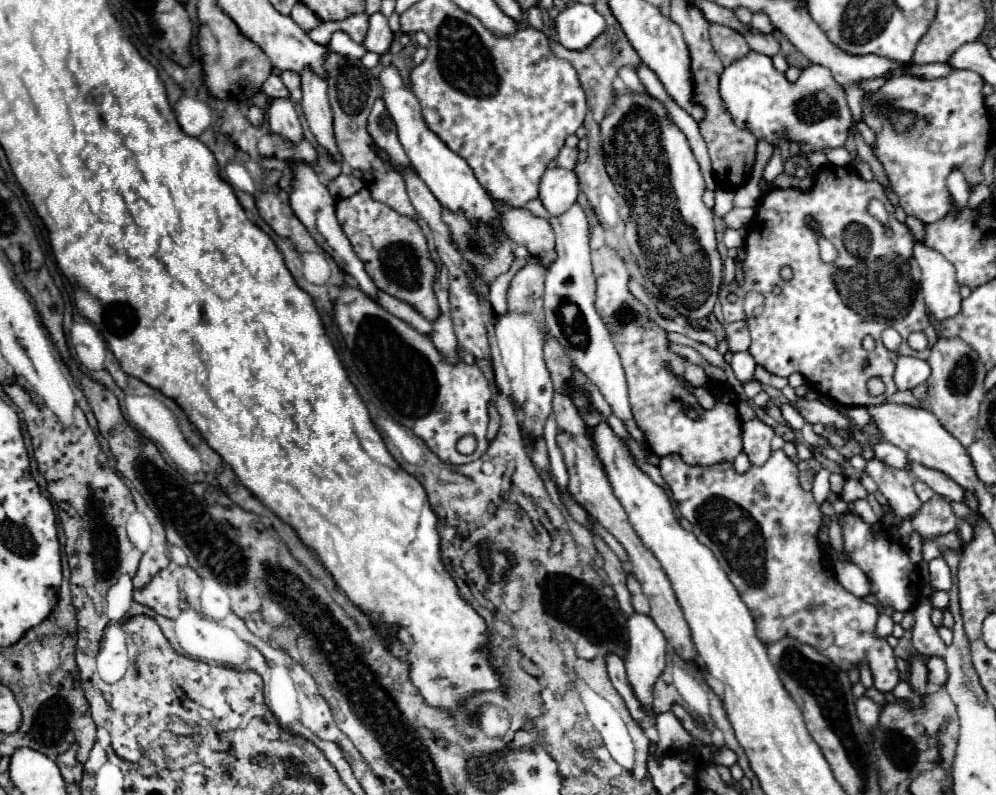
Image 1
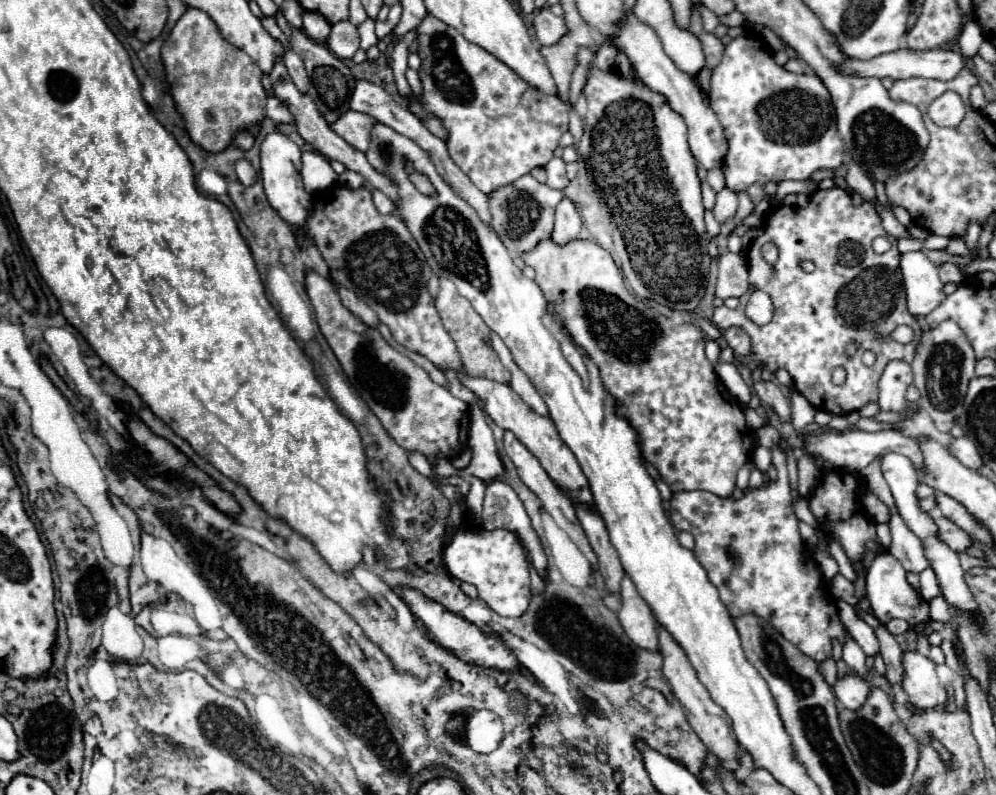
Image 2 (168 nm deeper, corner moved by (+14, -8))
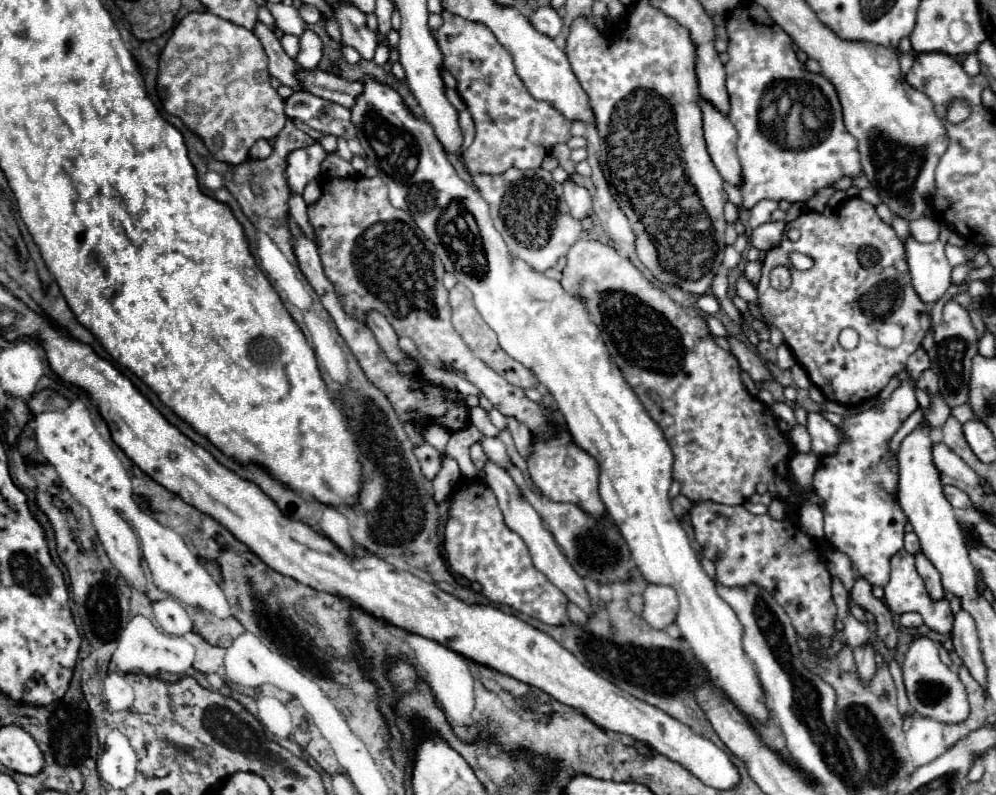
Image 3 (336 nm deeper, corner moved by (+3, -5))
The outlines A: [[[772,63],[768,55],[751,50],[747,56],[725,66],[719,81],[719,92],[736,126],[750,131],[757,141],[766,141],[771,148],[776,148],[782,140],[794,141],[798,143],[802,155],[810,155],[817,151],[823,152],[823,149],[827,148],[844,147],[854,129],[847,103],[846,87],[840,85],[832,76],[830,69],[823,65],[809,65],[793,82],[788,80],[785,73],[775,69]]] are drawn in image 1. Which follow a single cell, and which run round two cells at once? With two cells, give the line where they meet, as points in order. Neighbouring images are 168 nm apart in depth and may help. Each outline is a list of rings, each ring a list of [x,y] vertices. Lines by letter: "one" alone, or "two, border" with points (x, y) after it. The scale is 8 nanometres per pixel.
A: one

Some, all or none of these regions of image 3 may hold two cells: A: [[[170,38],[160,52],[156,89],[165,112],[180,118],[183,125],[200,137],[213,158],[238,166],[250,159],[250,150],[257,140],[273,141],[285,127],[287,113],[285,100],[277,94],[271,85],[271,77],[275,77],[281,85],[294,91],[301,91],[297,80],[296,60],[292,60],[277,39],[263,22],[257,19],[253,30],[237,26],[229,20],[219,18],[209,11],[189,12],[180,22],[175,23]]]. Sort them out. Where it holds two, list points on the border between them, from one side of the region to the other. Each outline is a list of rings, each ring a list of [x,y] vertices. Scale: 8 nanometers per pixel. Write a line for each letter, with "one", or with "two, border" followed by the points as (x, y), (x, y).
A: two, border (252, 31), (252, 34), (264, 51), (267, 71), (272, 76)

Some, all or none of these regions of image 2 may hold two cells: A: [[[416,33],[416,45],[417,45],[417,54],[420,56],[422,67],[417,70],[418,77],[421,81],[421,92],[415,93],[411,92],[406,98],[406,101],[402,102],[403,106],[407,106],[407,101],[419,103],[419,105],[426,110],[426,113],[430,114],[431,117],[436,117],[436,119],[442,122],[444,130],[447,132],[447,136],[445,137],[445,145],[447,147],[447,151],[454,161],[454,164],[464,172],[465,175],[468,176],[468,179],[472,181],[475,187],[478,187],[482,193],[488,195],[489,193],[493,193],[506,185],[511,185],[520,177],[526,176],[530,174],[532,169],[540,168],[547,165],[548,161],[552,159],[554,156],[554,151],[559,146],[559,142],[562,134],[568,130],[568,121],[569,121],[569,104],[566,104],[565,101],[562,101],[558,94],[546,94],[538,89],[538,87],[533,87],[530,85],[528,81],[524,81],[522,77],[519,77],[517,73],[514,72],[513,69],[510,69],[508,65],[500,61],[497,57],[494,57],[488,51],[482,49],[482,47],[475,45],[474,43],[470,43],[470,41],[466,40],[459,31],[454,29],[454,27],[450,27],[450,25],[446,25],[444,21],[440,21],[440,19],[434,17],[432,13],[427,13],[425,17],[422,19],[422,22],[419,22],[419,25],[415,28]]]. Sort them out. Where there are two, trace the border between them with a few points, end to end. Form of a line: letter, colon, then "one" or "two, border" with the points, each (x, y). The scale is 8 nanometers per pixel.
A: one

